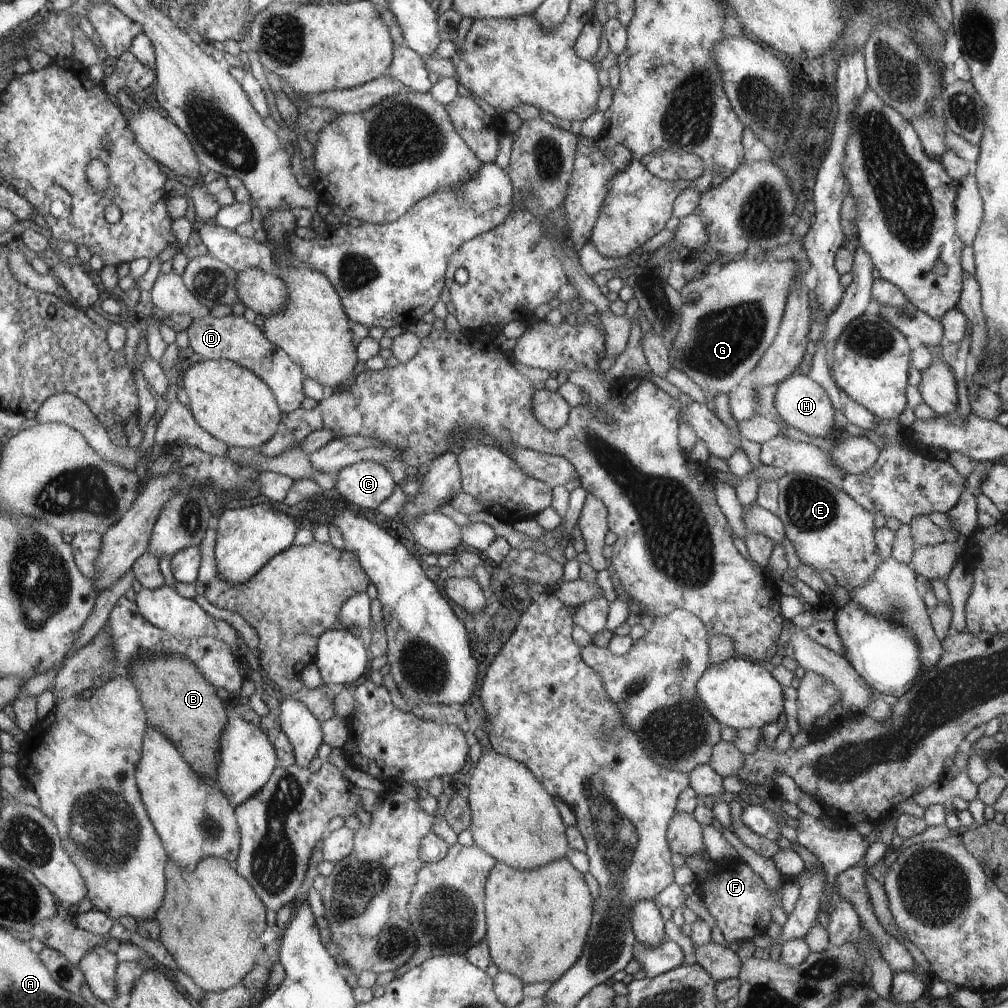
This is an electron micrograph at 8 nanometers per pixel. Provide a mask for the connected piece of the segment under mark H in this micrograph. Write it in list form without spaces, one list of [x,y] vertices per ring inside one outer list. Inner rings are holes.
[[[792,374],[781,383],[777,384],[776,388],[776,417],[782,418],[788,426],[792,426],[800,432],[804,432],[809,436],[835,437],[839,432],[836,426],[834,406],[830,404],[828,394],[824,392],[824,388],[816,382],[812,382],[808,375],[800,376]]]

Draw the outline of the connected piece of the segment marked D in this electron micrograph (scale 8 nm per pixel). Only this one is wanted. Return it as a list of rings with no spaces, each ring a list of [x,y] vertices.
[[[211,314],[204,318],[196,318],[187,328],[189,344],[187,348],[178,350],[177,363],[181,374],[194,364],[208,360],[229,360],[256,373],[274,393],[274,400],[280,409],[280,422],[283,422],[283,414],[298,409],[304,400],[302,382],[304,382],[303,368],[291,359],[283,349],[277,349],[272,341],[268,340],[262,328],[249,322],[242,315],[228,315],[225,317],[213,317]]]

